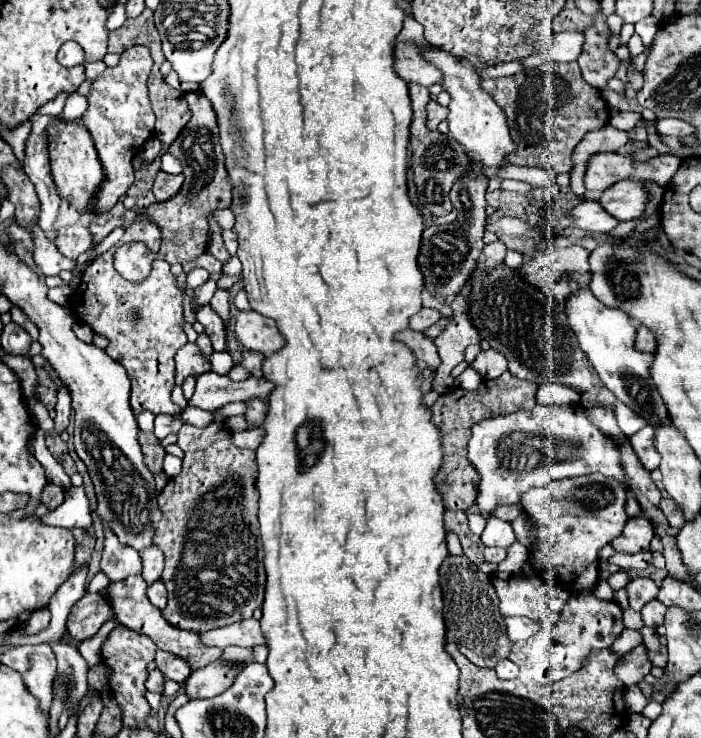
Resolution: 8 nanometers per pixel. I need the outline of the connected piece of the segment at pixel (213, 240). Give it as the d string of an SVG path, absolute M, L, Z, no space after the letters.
M210 213L208 219L210 219L210 231L208 231L208 247L206 247L206 253L210 253L210 255L216 257L222 265L226 265L228 259L230 259L230 253L226 251L224 241L222 241L222 227L220 227L218 221L214 219L214 213Z

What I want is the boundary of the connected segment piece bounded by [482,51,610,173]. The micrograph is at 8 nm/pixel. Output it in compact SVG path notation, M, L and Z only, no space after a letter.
M565 51L554 53L554 59L551 61L555 63L546 63L542 67L536 67L536 69L526 69L526 71L522 71L518 75L510 75L510 77L498 77L498 79L484 79L482 81L484 91L488 91L492 95L492 99L502 107L502 111L508 117L512 139L518 145L518 153L508 157L508 161L512 165L542 167L542 169L552 169L554 173L570 173L570 169L574 165L570 159L574 147L582 141L582 137L586 133L598 131L610 121L610 111L608 111L606 101L600 99L600 91L582 79L578 63L564 63L563 52Z

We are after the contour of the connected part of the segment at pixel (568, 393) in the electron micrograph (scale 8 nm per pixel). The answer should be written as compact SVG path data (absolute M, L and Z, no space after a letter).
M544 383L538 389L540 405L570 405L578 401L580 401L580 393L576 389L570 389L558 383Z

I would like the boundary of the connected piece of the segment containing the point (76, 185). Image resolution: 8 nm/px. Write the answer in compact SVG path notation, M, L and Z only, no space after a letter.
M54 117L46 127L48 133L48 153L50 153L50 165L52 165L52 177L58 187L58 193L64 201L74 205L80 213L84 213L92 201L92 193L96 193L96 187L104 179L104 169L100 169L100 159L94 149L90 133L80 125L78 121L66 121L62 117Z

